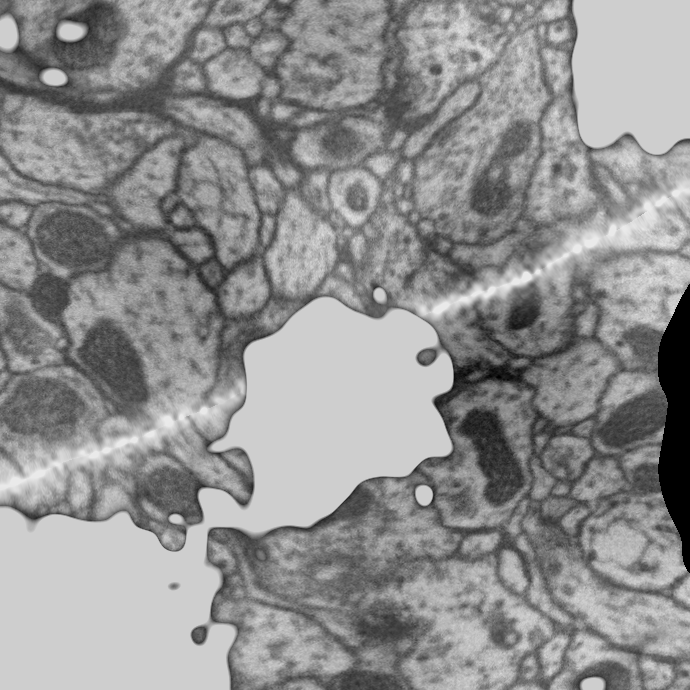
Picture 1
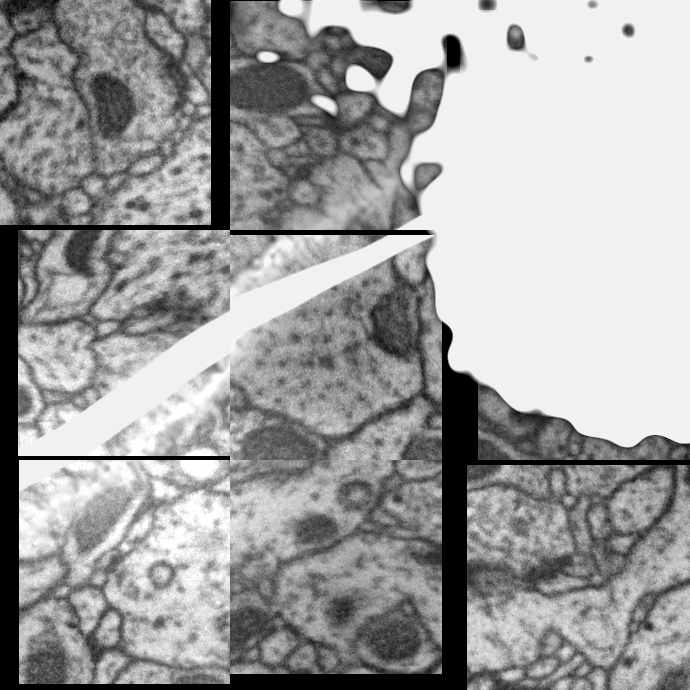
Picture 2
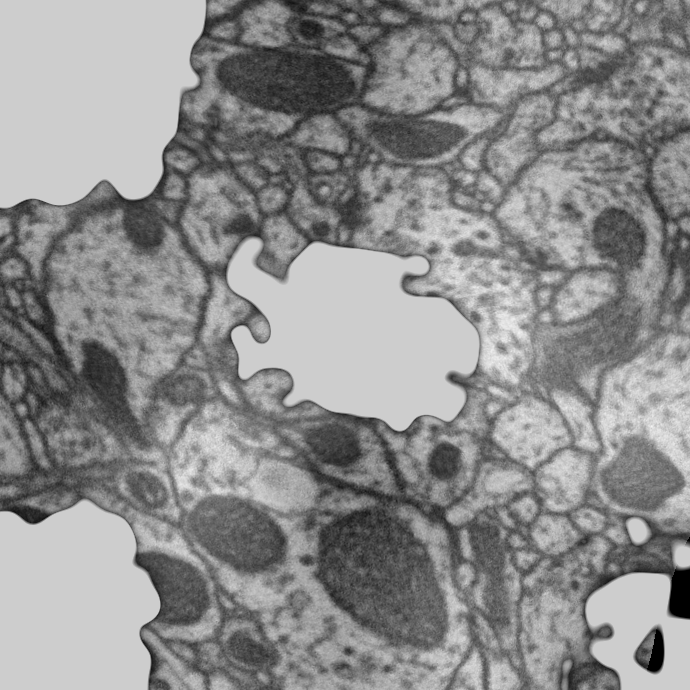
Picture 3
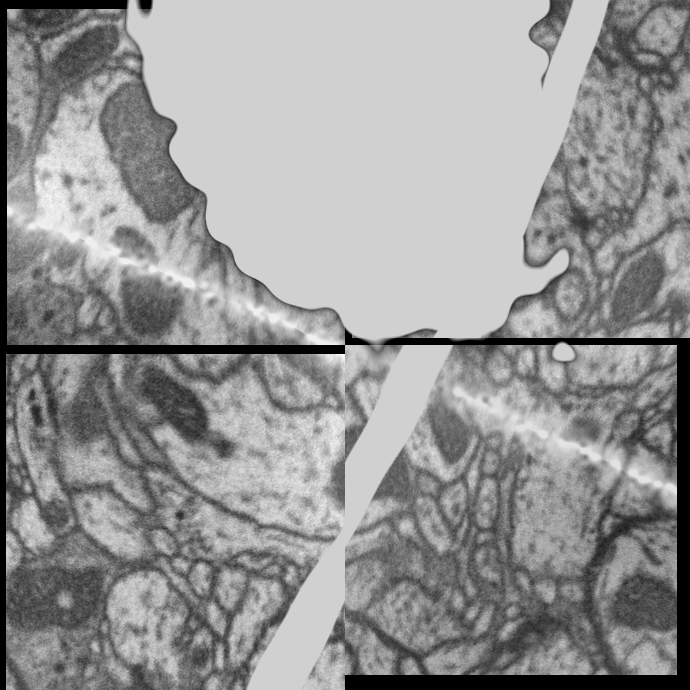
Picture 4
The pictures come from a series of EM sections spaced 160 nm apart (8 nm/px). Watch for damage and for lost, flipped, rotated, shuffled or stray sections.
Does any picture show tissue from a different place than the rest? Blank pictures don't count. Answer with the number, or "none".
none

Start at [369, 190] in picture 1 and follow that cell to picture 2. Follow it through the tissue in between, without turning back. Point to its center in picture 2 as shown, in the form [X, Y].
[275, 134]

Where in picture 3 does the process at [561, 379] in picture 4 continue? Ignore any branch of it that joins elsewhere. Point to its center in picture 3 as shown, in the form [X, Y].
[320, 132]

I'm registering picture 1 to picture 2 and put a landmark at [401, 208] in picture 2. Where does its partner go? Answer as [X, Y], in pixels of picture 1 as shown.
[256, 290]

